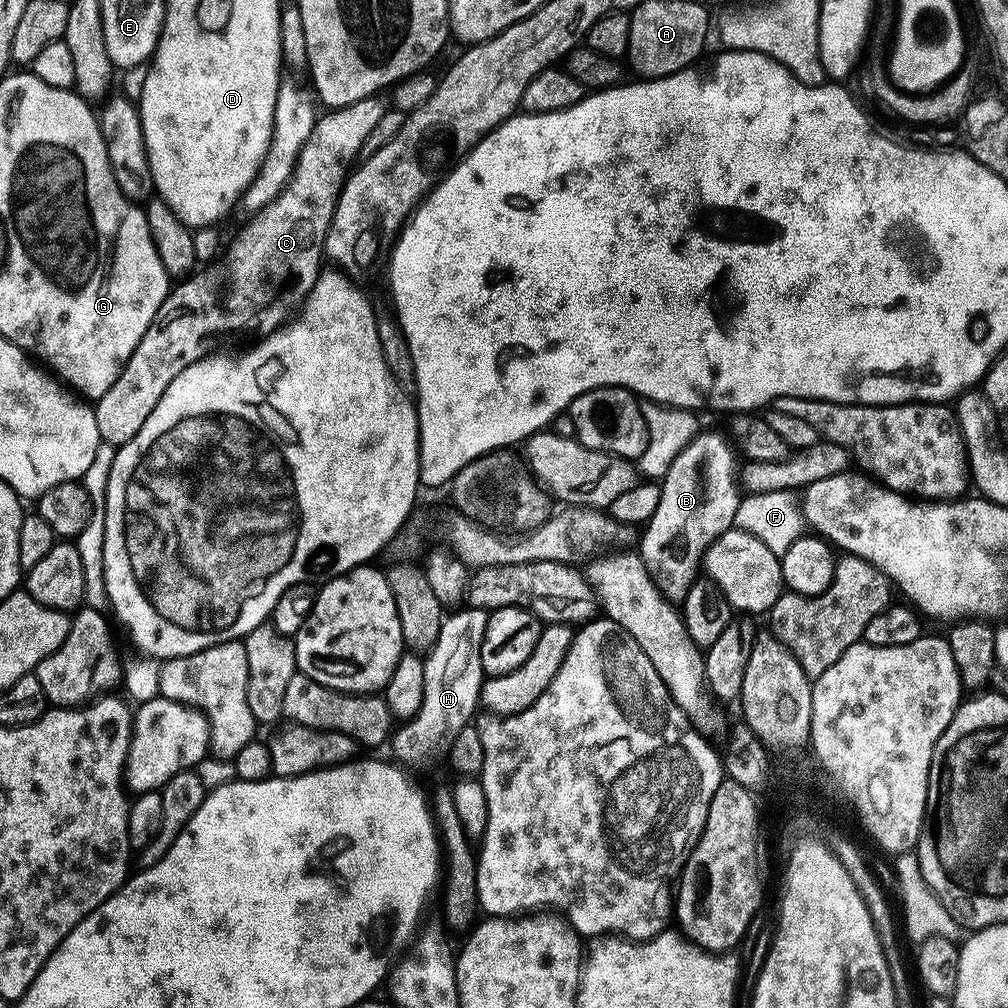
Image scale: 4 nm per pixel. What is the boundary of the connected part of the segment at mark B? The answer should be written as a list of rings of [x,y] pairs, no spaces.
[[[701,431],[681,452],[666,470],[660,484],[661,500],[652,517],[646,522],[648,529],[640,540],[638,555],[648,567],[648,573],[656,582],[656,587],[673,602],[683,601],[698,579],[704,553],[719,536],[736,523],[736,511],[742,499],[741,493],[732,486],[730,480],[730,460],[732,452],[728,444],[716,432]]]

